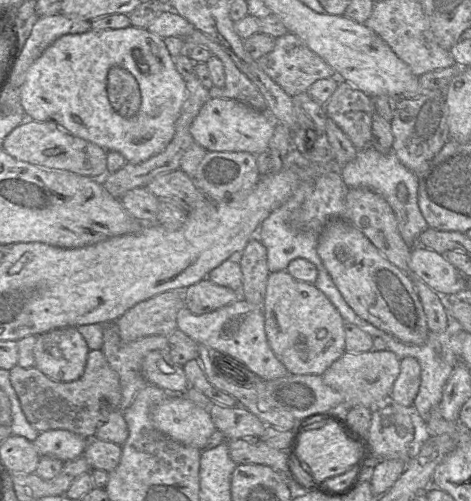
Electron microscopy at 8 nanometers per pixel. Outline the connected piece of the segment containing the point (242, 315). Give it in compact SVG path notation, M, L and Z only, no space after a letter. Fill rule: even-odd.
M242 297L203 315L194 315L186 307L182 307L177 312L176 326L198 345L208 346L233 357L264 381L279 379L289 374L268 344L263 309L247 302Z

